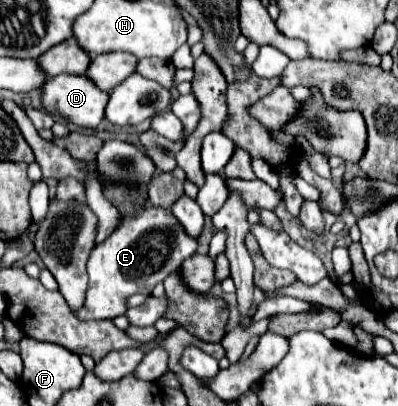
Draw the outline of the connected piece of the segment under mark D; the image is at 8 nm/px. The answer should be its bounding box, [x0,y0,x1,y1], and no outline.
[42,74,110,128]

